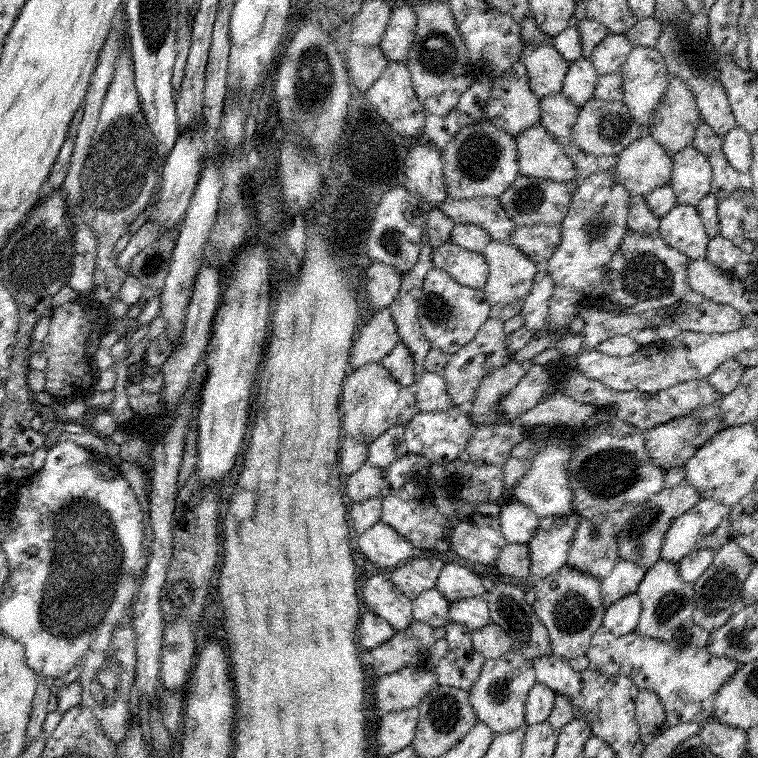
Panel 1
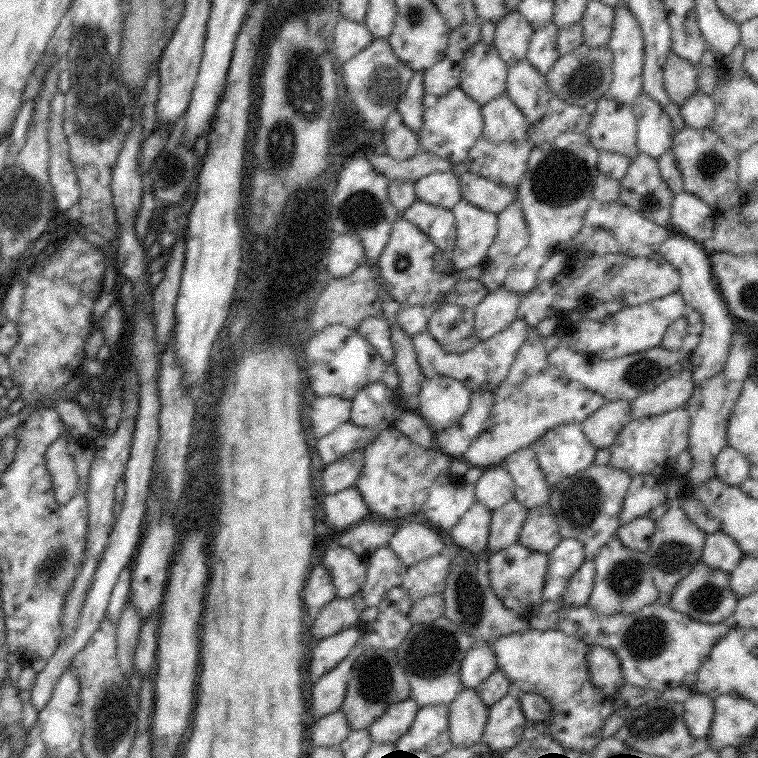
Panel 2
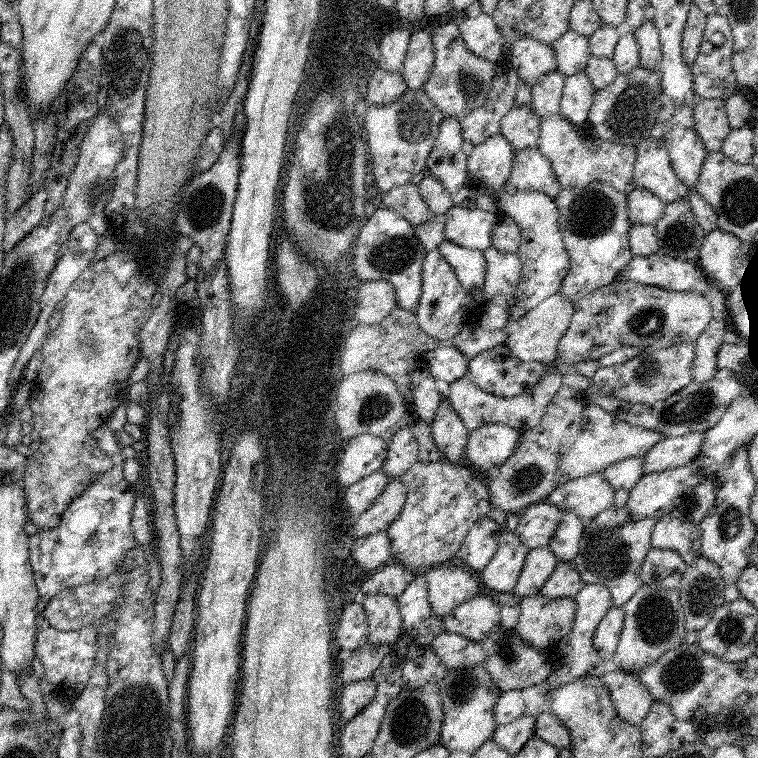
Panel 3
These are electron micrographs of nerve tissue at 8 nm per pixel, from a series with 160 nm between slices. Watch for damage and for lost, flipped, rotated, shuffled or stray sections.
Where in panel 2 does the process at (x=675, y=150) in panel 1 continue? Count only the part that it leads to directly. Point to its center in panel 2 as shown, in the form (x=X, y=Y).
(x=626, y=41)

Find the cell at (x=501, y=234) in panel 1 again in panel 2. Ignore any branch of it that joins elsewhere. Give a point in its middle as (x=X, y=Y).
(x=423, y=164)

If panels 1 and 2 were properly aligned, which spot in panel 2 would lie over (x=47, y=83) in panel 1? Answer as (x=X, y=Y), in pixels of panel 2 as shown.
(x=11, y=31)

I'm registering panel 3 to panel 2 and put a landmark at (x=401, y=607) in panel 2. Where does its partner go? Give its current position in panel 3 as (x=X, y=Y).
(x=436, y=645)

